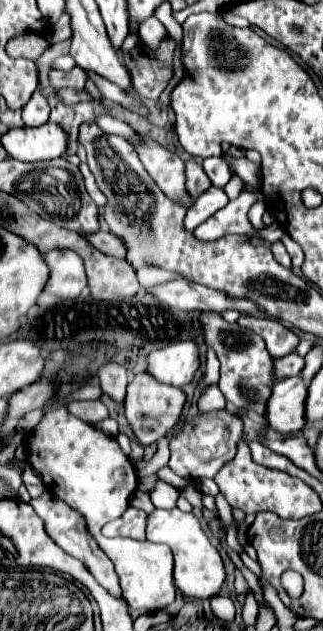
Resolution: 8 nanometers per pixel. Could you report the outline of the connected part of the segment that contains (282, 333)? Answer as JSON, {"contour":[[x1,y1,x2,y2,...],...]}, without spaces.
{"contour":[[241,315,237,319,237,325,247,327,247,329,255,331,257,335,261,335,263,341,267,343,267,351,275,359,293,353,295,347,299,345,299,337,289,327,285,327,283,323,279,323,275,319,269,319,269,317]]}

